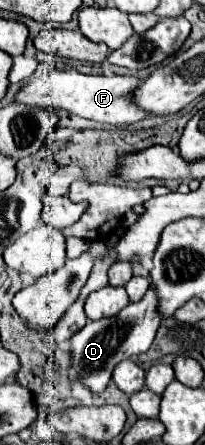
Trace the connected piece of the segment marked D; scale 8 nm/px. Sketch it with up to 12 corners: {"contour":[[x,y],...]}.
{"contour":[[155,291],[117,317],[89,321],[73,369],[101,393],[119,361],[145,353],[159,329]]}

